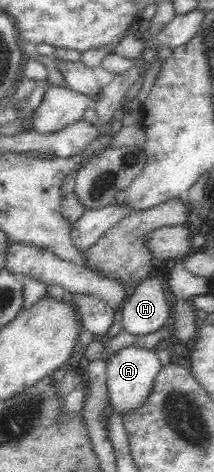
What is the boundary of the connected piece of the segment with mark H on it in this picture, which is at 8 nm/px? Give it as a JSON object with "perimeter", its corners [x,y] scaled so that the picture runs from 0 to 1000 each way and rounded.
{"perimeter":[[[706,583],[603,608],[593,631],[556,650],[575,697],[640,712],[692,712],[804,680],[780,653],[762,587]]]}

